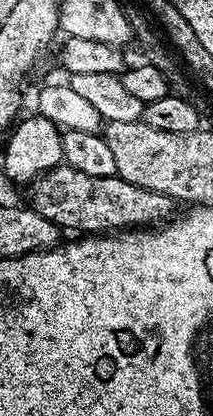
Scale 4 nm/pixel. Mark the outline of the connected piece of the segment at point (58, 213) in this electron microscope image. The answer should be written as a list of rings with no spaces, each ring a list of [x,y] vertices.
[[[63,162],[57,168],[42,173],[29,189],[29,207],[39,212],[45,220],[51,220],[59,229],[79,228],[82,234],[102,234],[107,230],[134,230],[139,226],[154,226],[165,221],[175,201],[164,194],[132,186],[132,182],[119,176],[96,178],[84,174]]]

